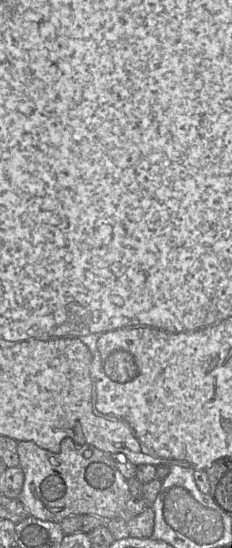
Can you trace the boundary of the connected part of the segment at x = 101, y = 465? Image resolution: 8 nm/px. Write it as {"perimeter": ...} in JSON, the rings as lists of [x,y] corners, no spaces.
{"perimeter":[[[71,437],[62,440],[58,453],[41,448],[33,441],[20,441],[17,444],[17,454],[19,467],[24,473],[24,484],[18,499],[28,509],[31,516],[60,523],[64,518],[77,514],[93,514],[107,519],[124,514],[125,505],[131,493],[128,480],[117,468],[112,454],[94,446],[81,445]]]}

